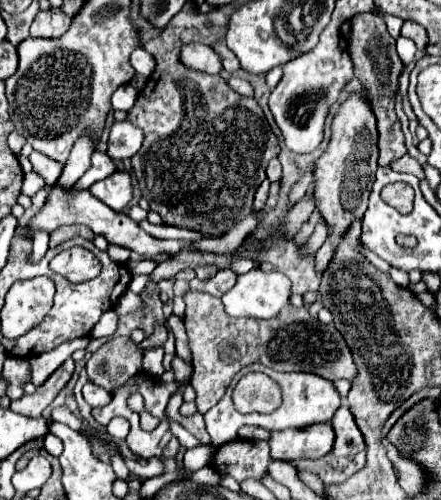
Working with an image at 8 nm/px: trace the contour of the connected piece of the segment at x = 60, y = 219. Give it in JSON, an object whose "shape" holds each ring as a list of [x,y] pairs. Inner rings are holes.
{"shape":[[[52,189],[44,207],[28,221],[28,233],[26,237],[32,237],[34,231],[46,231],[46,233],[52,233],[54,229],[62,227],[62,225],[86,225],[90,227],[94,233],[100,233],[108,239],[108,243],[114,243],[114,245],[120,245],[120,247],[126,247],[130,251],[136,251],[138,255],[148,255],[148,257],[158,257],[162,253],[170,253],[170,255],[176,255],[178,251],[182,251],[182,247],[190,245],[188,241],[162,241],[162,239],[156,239],[152,235],[148,235],[136,221],[132,221],[128,215],[122,215],[122,213],[116,213],[112,211],[110,207],[102,205],[90,191],[76,191],[76,193],[70,193],[68,189]]]}

